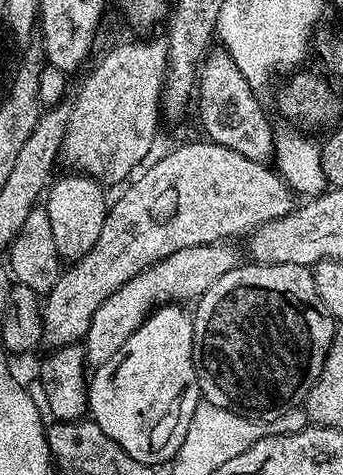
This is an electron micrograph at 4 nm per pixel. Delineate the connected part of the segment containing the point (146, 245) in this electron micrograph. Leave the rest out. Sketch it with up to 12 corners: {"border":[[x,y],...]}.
{"border":[[207,138],[111,201],[43,297],[45,345],[186,246],[293,211],[279,172]]}

